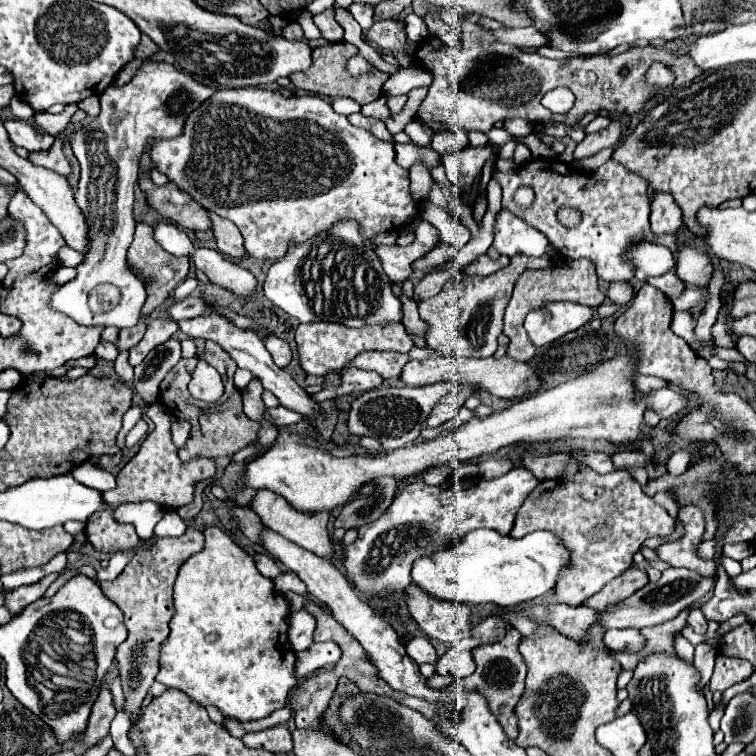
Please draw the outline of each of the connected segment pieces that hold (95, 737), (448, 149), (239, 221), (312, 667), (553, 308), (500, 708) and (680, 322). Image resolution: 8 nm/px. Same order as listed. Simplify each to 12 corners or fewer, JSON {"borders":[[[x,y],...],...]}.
{"borders":[[[104,685],[92,707],[86,729],[74,741],[86,749],[108,735],[116,715]],[[464,131],[434,133],[430,147],[440,155],[468,145]],[[218,89],[154,169],[256,259],[412,203],[394,145],[318,95]],[[334,641],[312,643],[296,653],[296,675],[308,677],[338,663],[342,651]],[[560,301],[528,313],[530,341],[542,347],[588,323],[594,311]],[[516,629],[474,647],[476,673],[462,681],[486,697],[508,739],[526,665]],[[674,313],[672,331],[686,339],[694,339],[694,323],[688,313]]]}

